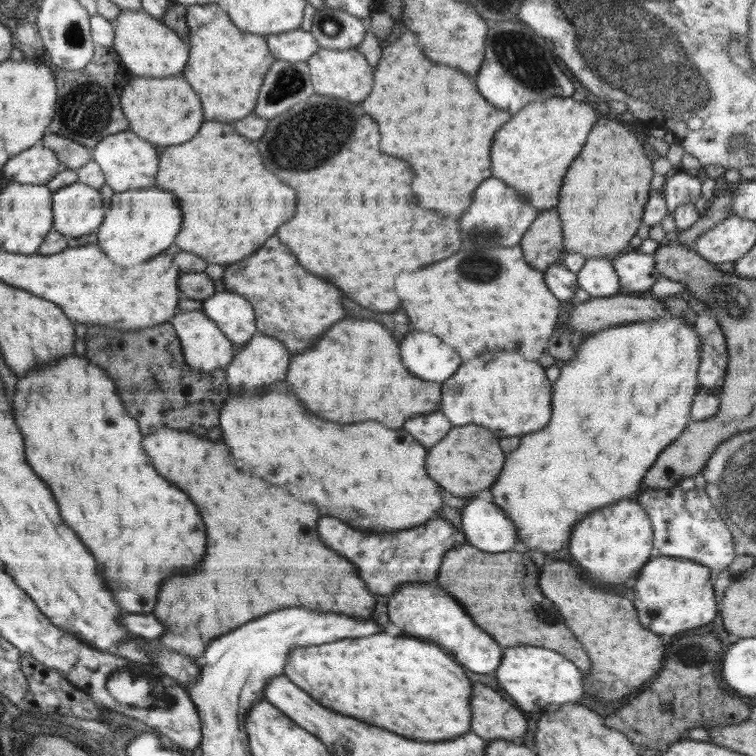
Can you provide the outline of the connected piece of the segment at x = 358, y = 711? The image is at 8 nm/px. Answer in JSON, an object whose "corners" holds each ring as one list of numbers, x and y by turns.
{"corners":[[384,632,372,635,372,638,344,638,321,645,296,647,288,653,284,675,322,706,360,718,372,726,392,730,406,738,438,742,466,734,470,730,470,680,462,666,454,662,440,646,402,636]]}

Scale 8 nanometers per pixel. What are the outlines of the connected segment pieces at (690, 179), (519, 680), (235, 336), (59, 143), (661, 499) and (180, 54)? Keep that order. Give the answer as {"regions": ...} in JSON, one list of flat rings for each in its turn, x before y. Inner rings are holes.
{"regions":[[[683,169,667,176,662,189,668,212,673,213,683,204,695,204,701,197,701,182,701,174]],[[536,646,504,650,504,658,496,670,496,682,523,712,538,712,548,706,554,708,564,703,576,703,585,696,580,670,554,650]],[[216,291,203,301,202,311,220,327,237,351,257,332,255,312,245,295]],[[59,134,45,135,40,142,55,151,63,168,66,169,79,169,92,158,93,149]],[[680,486,662,488,662,490,648,490,638,498,640,506,650,516,653,528,652,557,678,557,696,561,704,566,728,568,735,553,734,539,730,529,722,520,717,508,712,504,706,489,695,487,684,491]],[[141,8,137,11,121,9,121,13,113,22,115,38,112,44,115,52,122,59,122,62,128,66,128,70,132,70,132,74,140,77,171,77,180,75,186,67,188,58,188,44,182,42,182,38,176,31,164,25,161,19,156,19,152,15,144,12]]]}

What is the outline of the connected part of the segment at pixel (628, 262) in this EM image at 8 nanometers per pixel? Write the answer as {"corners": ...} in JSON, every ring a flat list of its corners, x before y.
{"corners":[[630,248,614,257,612,262,622,295,645,294,661,278,655,270,653,254,643,254]]}

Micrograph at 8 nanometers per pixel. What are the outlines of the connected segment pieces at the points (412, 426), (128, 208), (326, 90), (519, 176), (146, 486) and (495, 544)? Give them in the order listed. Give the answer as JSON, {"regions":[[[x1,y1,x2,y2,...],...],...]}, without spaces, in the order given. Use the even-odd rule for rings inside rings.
{"regions":[[[434,412,428,416,416,416,404,424,404,428,426,448,440,442,452,424,442,416,442,412]],[[160,187,130,189,114,193,110,209,98,227,98,243,110,261,117,266,133,267,164,253,176,241,176,234,182,226,182,212,178,198]],[[320,47,308,60,313,89,316,94,350,98,350,102,362,102,372,88,372,66,357,48,348,50]],[[552,97,528,103,494,136,492,176,506,181,516,189,520,200,538,210,556,208,562,178,568,172,572,160,580,154,594,122,596,114,591,104,573,97]],[[72,353,52,366,28,372,20,380,12,406,16,410,16,426,20,426,24,438,28,438,28,462,32,462,36,474,56,490,68,526,80,530,80,538,84,538,84,544,96,556,100,574,108,582,116,602,126,612,144,615,154,610,164,578,188,574,188,570,200,562,206,550,206,526,188,494,164,480,152,466,152,460,144,452,140,454,140,426,128,416,114,390,115,380,102,368,88,362,85,356]],[[480,492,461,514,466,543,489,553,505,553,519,546,518,529,512,520,492,504,492,494]]]}

